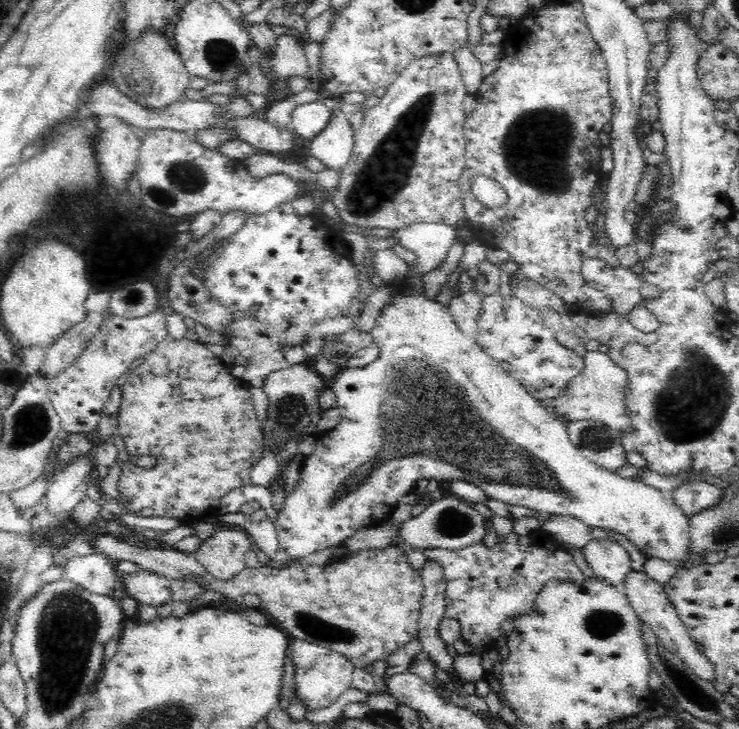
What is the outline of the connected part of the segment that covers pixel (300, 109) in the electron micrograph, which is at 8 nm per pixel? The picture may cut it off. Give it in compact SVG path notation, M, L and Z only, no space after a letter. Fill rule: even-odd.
M310 102L298 106L290 120L290 128L304 144L320 134L332 117L332 110L322 102Z

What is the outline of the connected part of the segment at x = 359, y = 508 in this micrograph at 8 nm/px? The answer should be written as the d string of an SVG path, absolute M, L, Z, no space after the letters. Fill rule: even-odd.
M391 263L389 271L377 279L378 281L386 281L391 284L393 286L393 294L392 301L375 320L375 326L370 333L372 335L372 342L384 354L388 354L391 350L404 350L404 346L408 346L408 350L404 350L404 354L412 354L412 358L416 358L416 350L412 350L412 346L414 346L414 348L422 350L426 358L434 358L434 362L436 360L440 360L440 362L436 362L436 368L430 366L428 360L414 360L408 366L402 364L396 372L388 372L388 380L384 382L384 388L370 388L372 384L360 384L360 370L350 367L334 370L334 378L330 381L330 388L336 395L336 407L340 409L342 420L340 420L340 424L334 430L330 430L328 434L322 437L324 440L320 440L320 442L315 440L316 447L312 454L306 457L306 464L303 464L302 478L300 478L298 490L294 489L285 496L284 508L278 512L278 518L274 522L279 538L279 550L287 552L292 561L301 560L304 556L308 556L308 554L326 550L330 546L338 546L338 544L342 544L342 542L346 542L352 538L353 534L356 534L360 529L374 527L388 521L393 516L394 510L399 506L400 502L413 496L413 491L418 484L418 480L435 479L444 486L452 481L460 480L468 482L469 484L480 487L493 500L516 506L524 506L537 511L543 516L552 514L572 516L577 520L582 520L582 522L592 528L603 528L609 534L624 534L624 536L631 540L632 544L635 544L639 548L640 552L646 558L654 557L674 564L681 562L685 564L685 560L692 556L689 556L689 544L691 541L689 518L684 515L684 511L673 501L664 499L662 491L648 486L645 479L622 478L612 471L599 468L595 463L589 462L586 458L582 457L578 448L574 447L574 444L570 440L566 422L555 414L548 412L545 403L534 398L514 377L504 372L500 368L498 361L490 358L490 355L484 352L484 349L477 343L477 339L470 338L470 336L459 329L459 326L453 319L448 303L438 301L435 298L433 291L435 283L431 280L416 280L409 276L404 271L405 269L400 265Z

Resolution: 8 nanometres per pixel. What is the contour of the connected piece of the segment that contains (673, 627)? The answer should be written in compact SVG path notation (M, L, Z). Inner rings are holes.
M632 570L623 583L622 589L626 593L630 606L638 613L640 620L650 625L652 632L656 633L656 636L663 642L666 650L684 660L686 665L690 667L690 670L700 679L710 682L715 680L714 665L704 653L696 648L697 642L690 637L686 625L680 620L676 612L676 607L672 606L672 602L670 602L667 593L664 591L664 586L649 578L644 571Z

